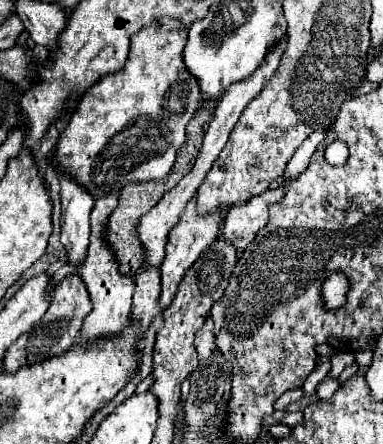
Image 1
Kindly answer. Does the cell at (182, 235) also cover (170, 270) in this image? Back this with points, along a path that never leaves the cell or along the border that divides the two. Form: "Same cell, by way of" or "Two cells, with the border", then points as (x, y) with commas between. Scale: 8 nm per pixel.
Same cell, by way of (176, 257)

